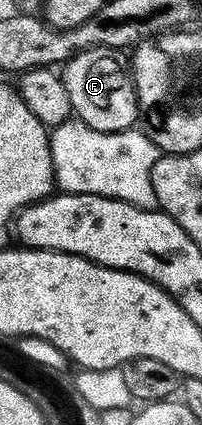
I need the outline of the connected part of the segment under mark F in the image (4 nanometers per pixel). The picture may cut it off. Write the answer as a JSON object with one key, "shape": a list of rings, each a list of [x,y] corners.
{"shape":[[[88,47],[69,62],[60,72],[67,93],[71,97],[73,115],[91,129],[103,133],[127,131],[139,116],[137,89],[133,86],[130,68],[121,60],[122,52],[111,47]]]}

